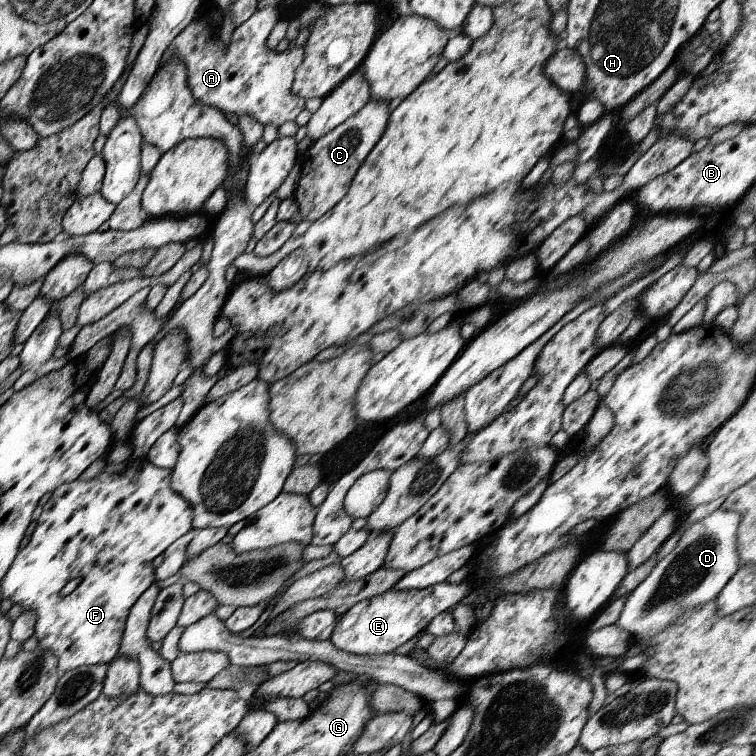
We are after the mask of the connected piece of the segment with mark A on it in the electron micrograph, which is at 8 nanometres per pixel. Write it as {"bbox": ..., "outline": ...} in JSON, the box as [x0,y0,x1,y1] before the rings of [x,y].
{"bbox":[161,7,305,128],"outline":[[[273,7],[256,12],[234,29],[231,44],[226,50],[219,42],[219,30],[213,28],[206,18],[198,16],[173,38],[161,63],[173,56],[180,57],[187,66],[188,84],[193,96],[201,103],[216,107],[224,114],[249,114],[263,126],[278,128],[285,122],[294,121],[305,108],[305,100],[293,95],[291,89],[296,69],[305,57],[303,47],[298,49],[291,44],[282,53],[266,47],[266,39],[277,24],[278,16],[278,8]]]}

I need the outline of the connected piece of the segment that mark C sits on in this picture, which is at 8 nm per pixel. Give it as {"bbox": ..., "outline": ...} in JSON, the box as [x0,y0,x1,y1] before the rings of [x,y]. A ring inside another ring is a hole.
{"bbox":[292,99,390,221],"outline":[[[370,99],[355,115],[349,116],[327,135],[312,142],[303,158],[298,187],[292,195],[298,203],[304,221],[318,220],[342,200],[350,188],[350,180],[382,138],[390,115],[390,106],[386,101]]]}

